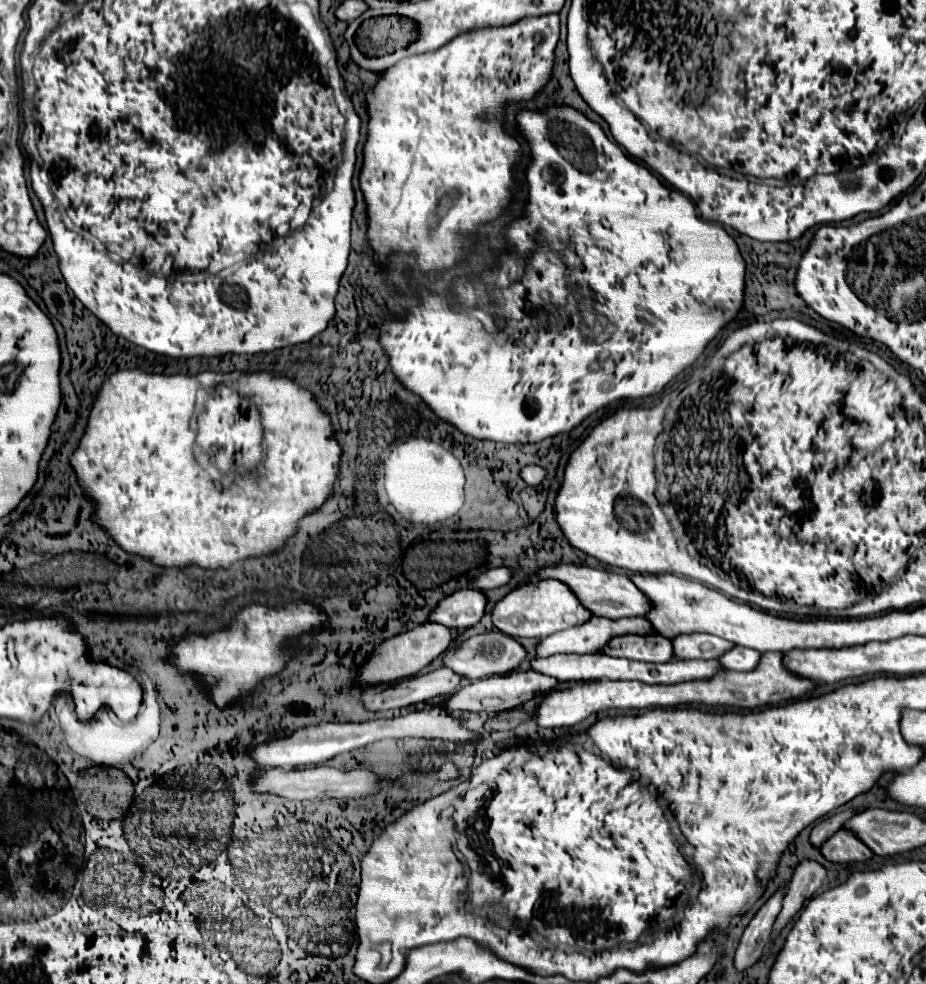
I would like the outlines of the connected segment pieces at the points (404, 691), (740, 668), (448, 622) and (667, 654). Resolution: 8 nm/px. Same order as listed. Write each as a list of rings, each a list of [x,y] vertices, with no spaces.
[[[439,668],[435,672],[429,672],[425,676],[417,676],[405,682],[399,682],[375,696],[375,702],[367,704],[371,710],[393,710],[407,704],[423,702],[435,696],[453,694],[453,690],[459,688],[463,682],[463,676],[453,672],[451,668]]]
[[[735,646],[725,656],[721,656],[721,664],[725,664],[727,670],[735,672],[751,672],[753,668],[759,666],[759,662],[761,662],[761,652],[741,646]]]
[[[471,588],[457,590],[455,594],[439,602],[429,622],[465,630],[475,626],[483,618],[485,608],[487,608],[487,596],[483,592],[471,590]]]
[[[661,634],[617,636],[603,648],[603,654],[615,656],[615,658],[639,660],[639,662],[653,662],[653,664],[665,664],[671,660],[677,660],[671,640]]]

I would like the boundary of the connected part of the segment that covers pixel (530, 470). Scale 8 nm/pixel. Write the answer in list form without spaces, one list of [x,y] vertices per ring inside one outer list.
[[[525,466],[525,468],[521,470],[521,476],[523,476],[523,480],[525,480],[527,484],[539,486],[539,484],[543,484],[543,480],[547,478],[547,470],[541,468],[541,466]]]

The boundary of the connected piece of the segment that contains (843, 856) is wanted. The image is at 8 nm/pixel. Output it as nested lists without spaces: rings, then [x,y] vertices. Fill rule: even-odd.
[[[841,828],[829,840],[823,842],[821,852],[831,862],[855,862],[855,860],[869,860],[873,852],[857,838],[855,832]]]

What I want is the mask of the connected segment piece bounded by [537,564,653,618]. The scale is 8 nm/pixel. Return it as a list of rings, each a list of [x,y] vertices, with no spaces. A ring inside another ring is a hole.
[[[551,566],[551,568],[541,568],[541,572],[537,574],[537,578],[557,578],[565,584],[569,584],[569,588],[573,588],[573,592],[577,592],[577,598],[589,608],[593,610],[595,616],[605,616],[605,618],[631,618],[631,616],[647,616],[653,608],[651,600],[627,578],[627,576],[619,576],[613,572],[605,572],[605,570],[595,570],[595,568],[583,568],[583,566]]]

